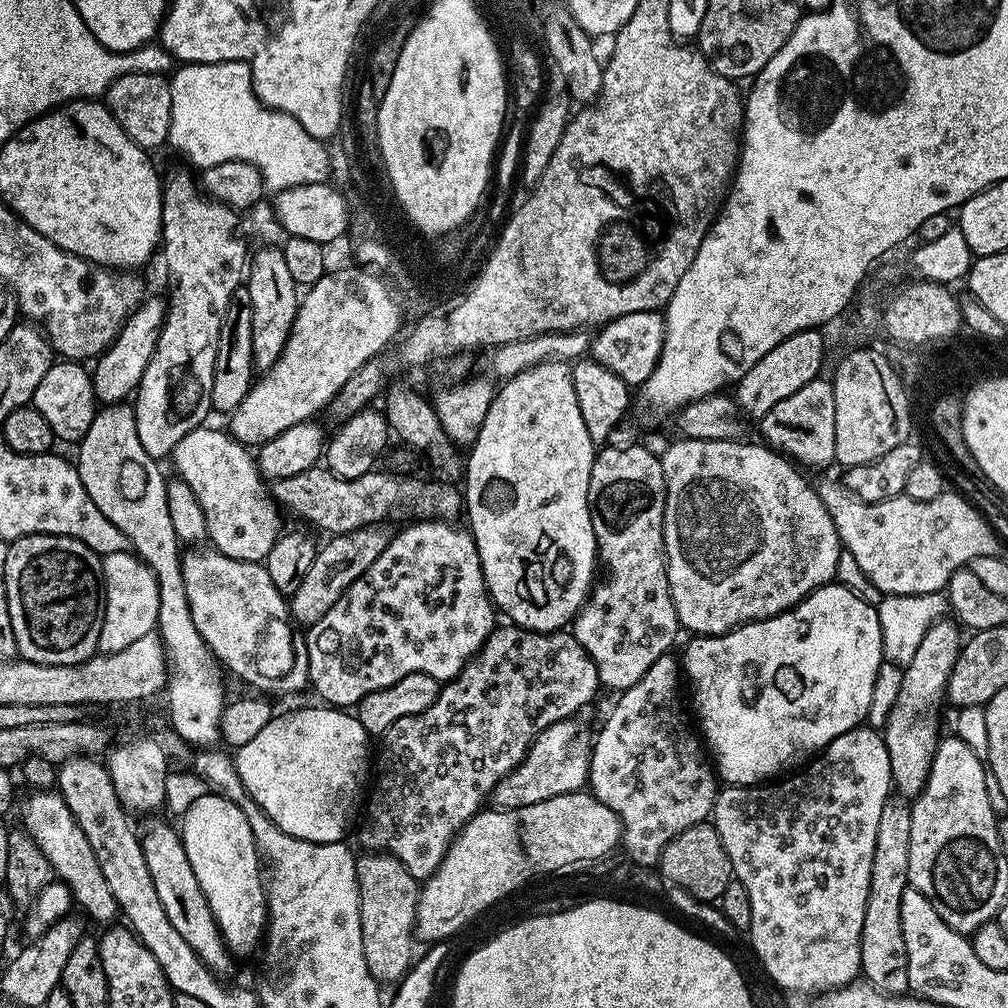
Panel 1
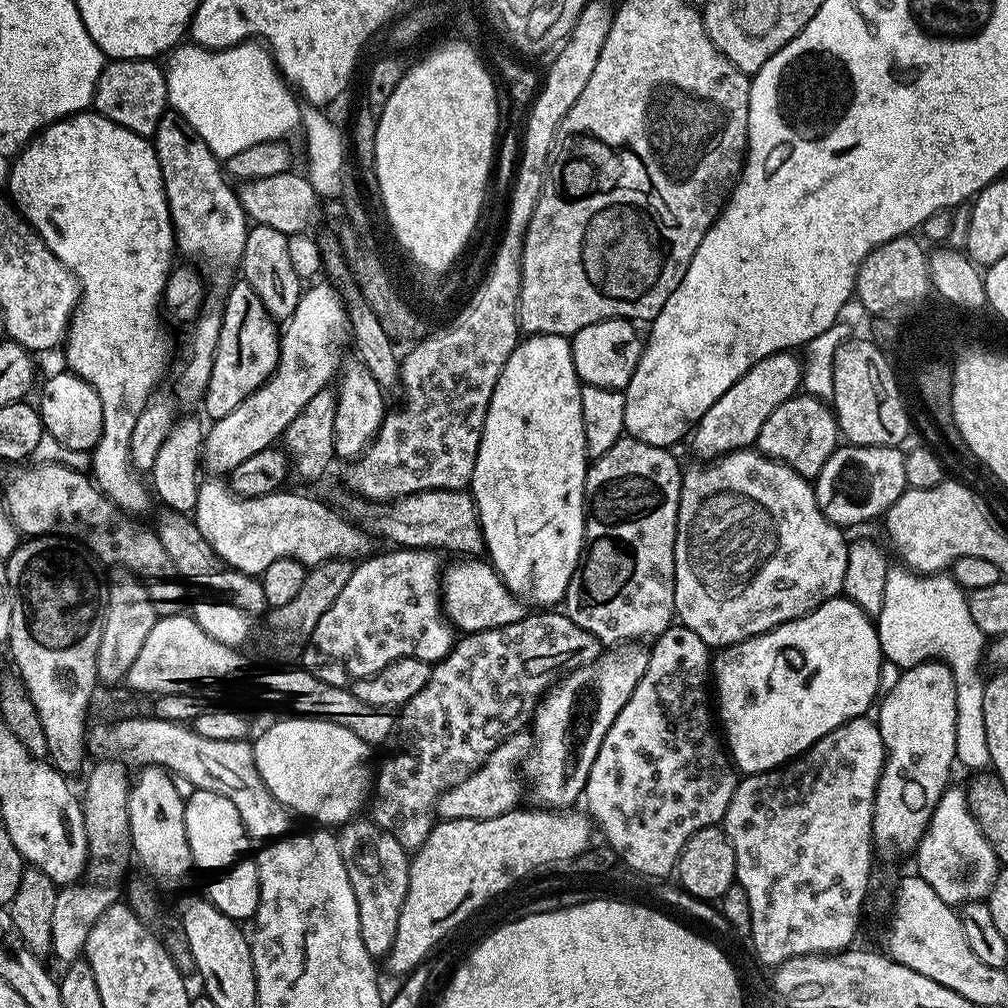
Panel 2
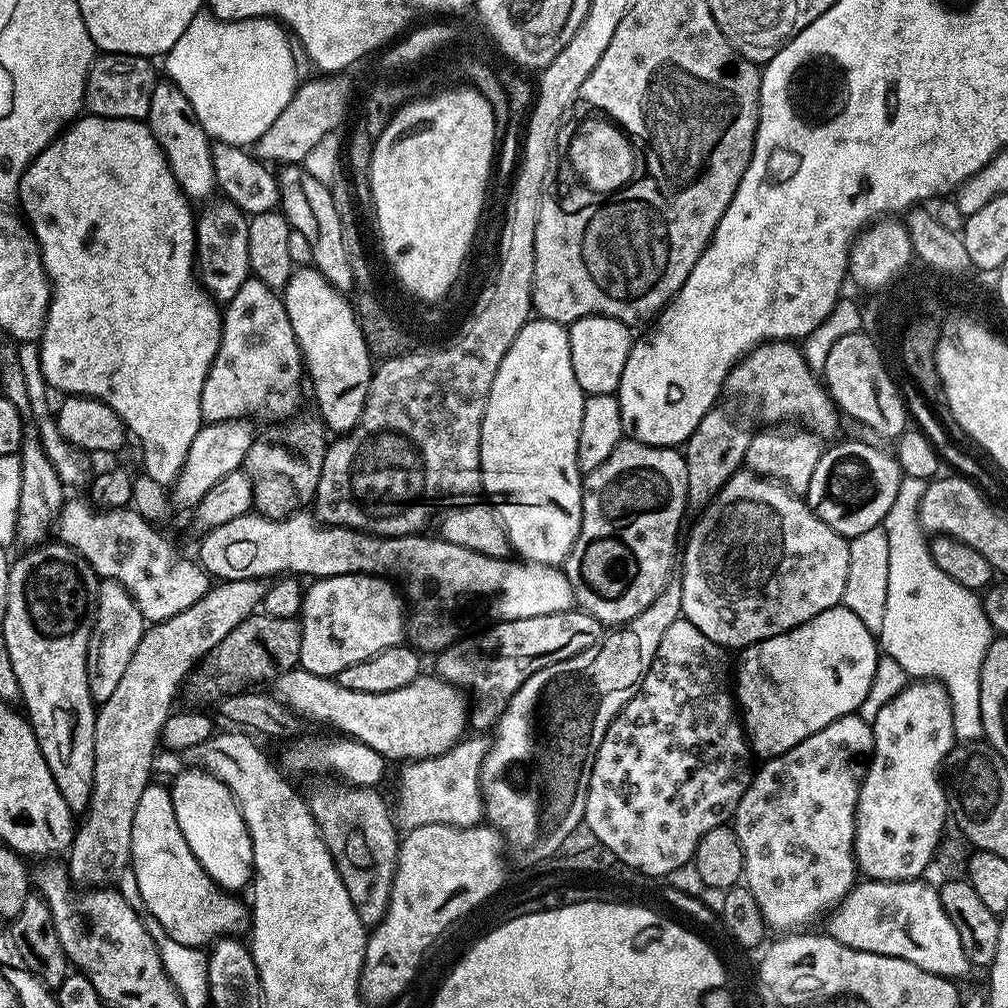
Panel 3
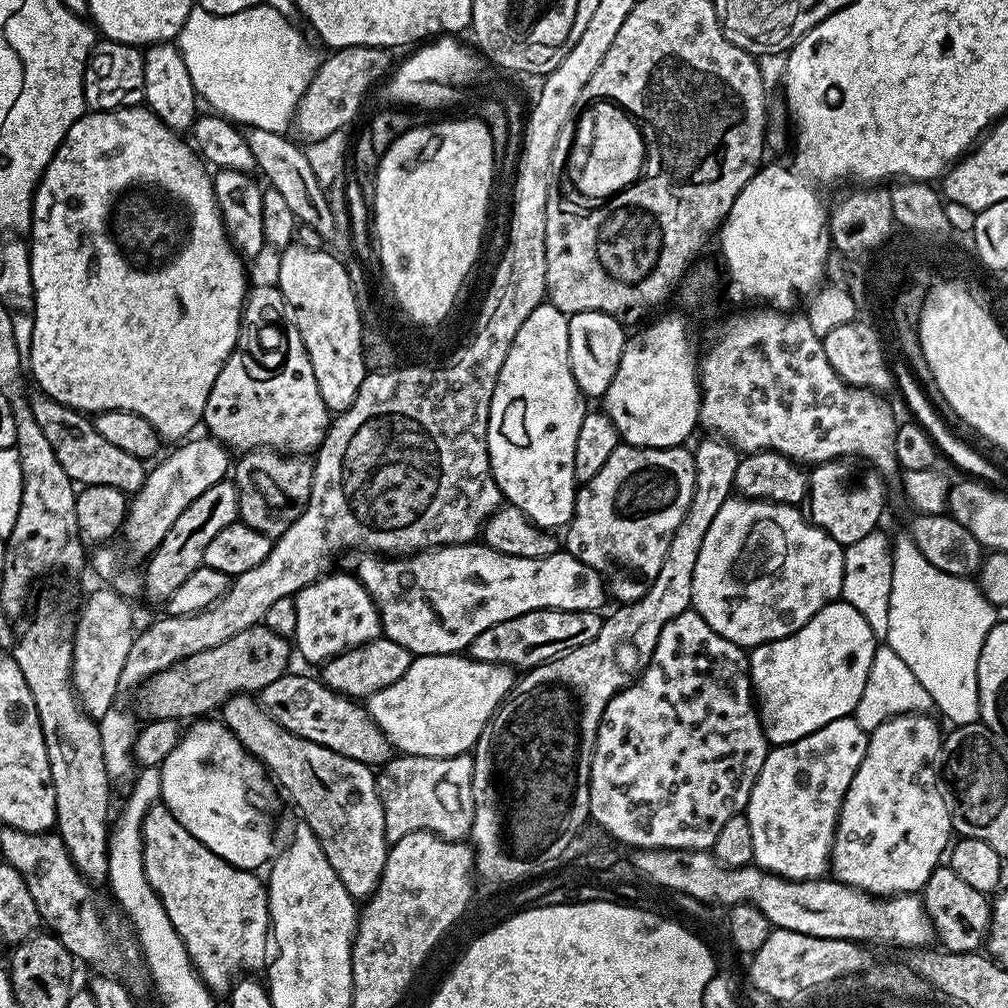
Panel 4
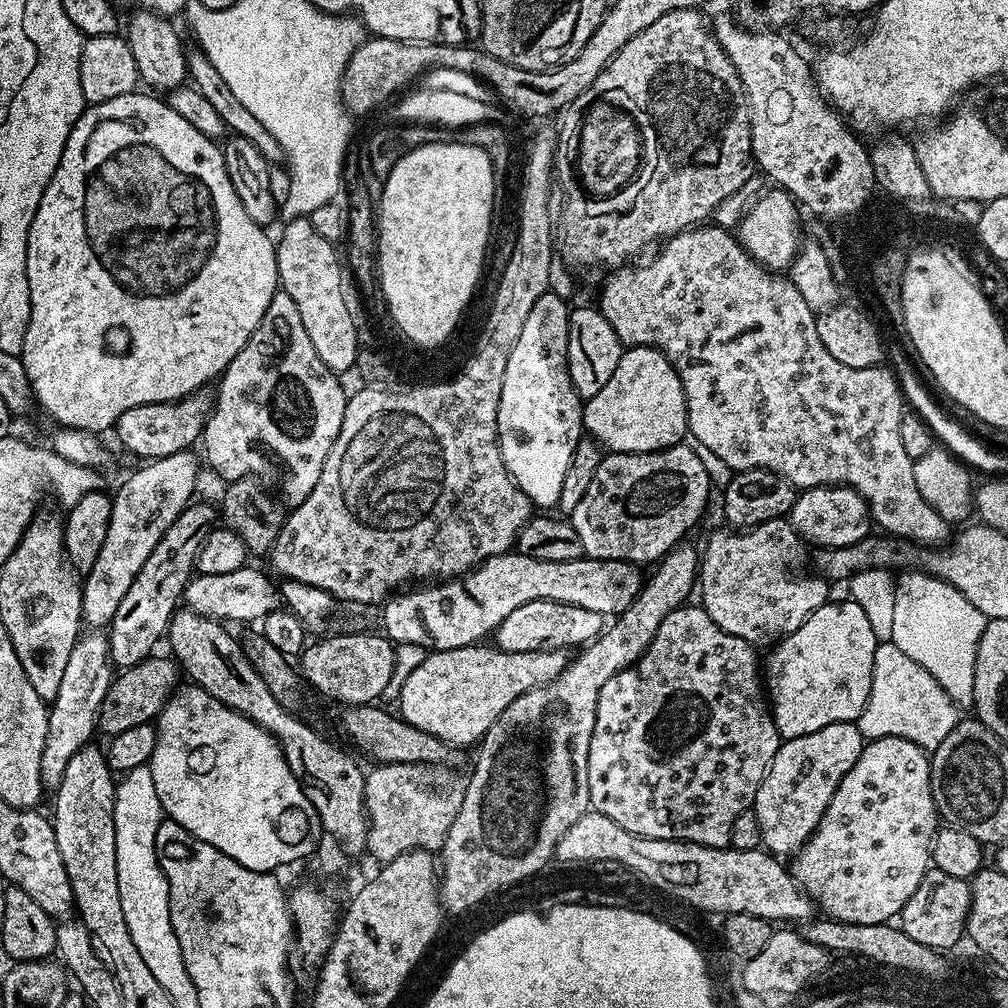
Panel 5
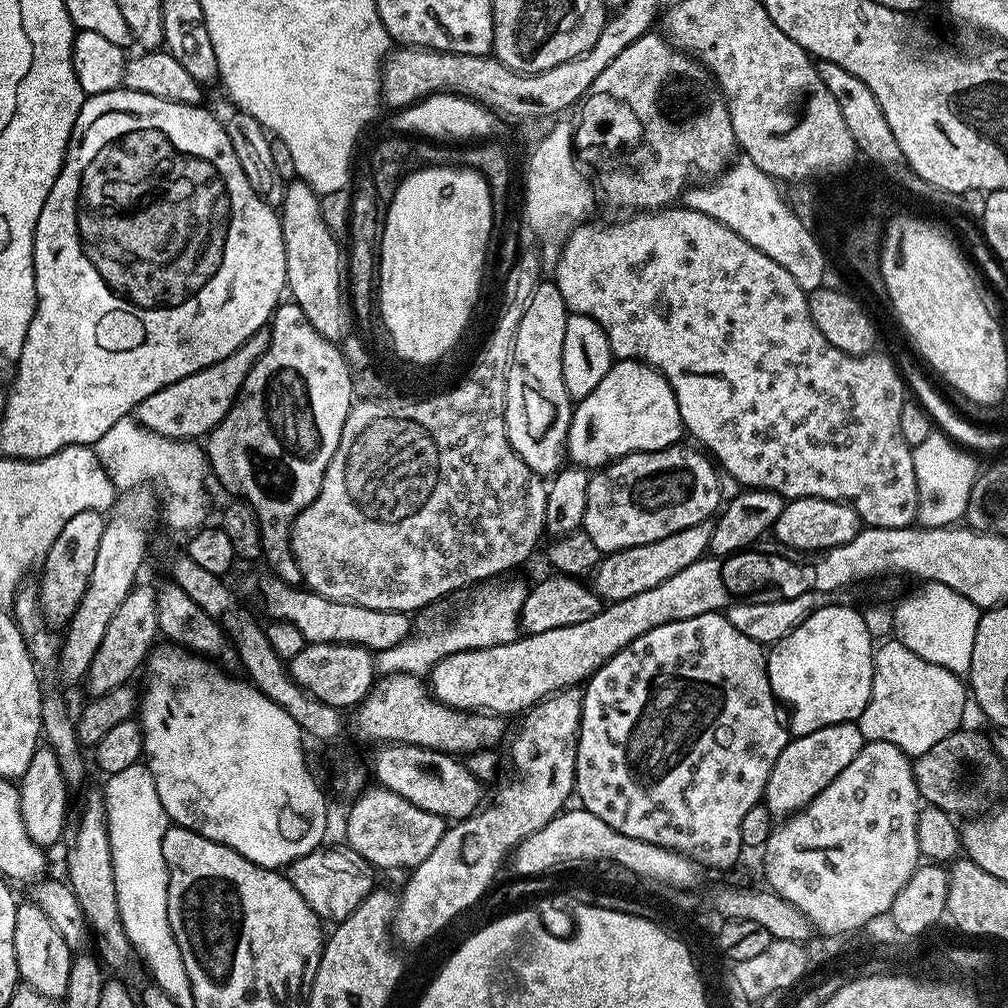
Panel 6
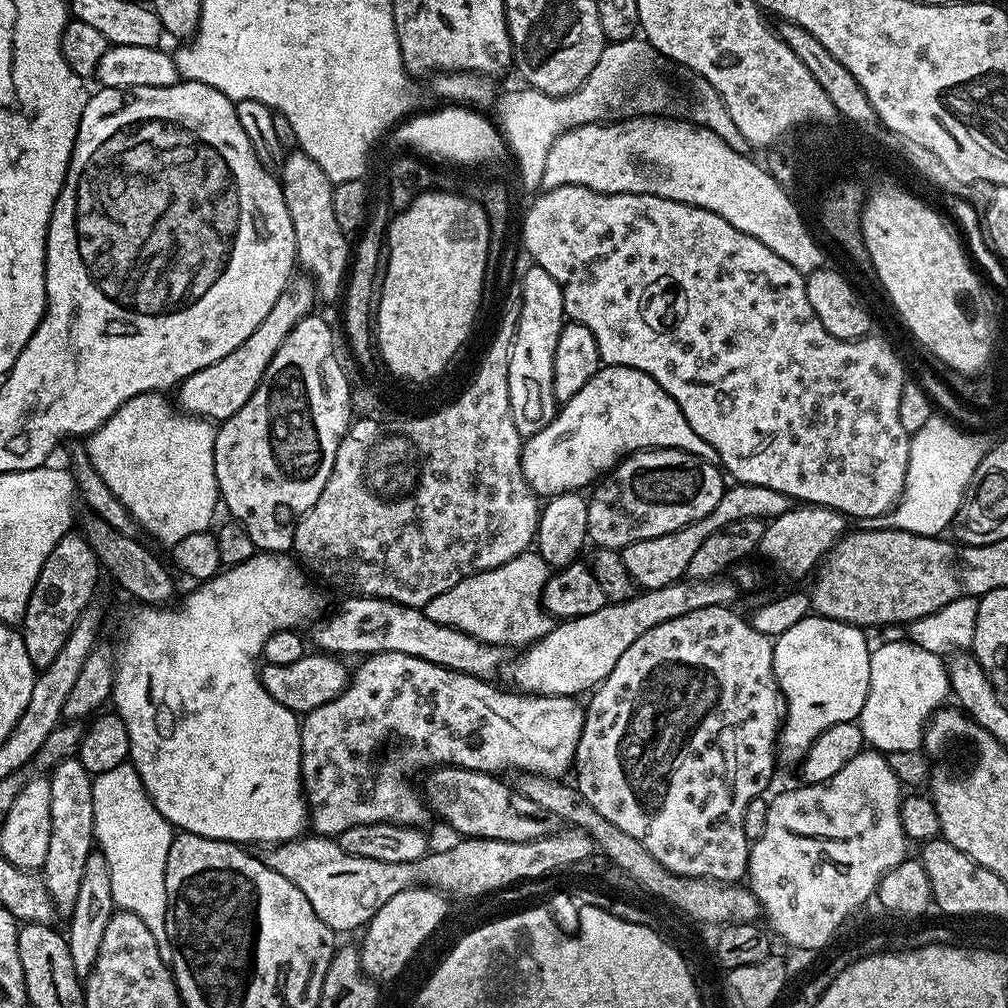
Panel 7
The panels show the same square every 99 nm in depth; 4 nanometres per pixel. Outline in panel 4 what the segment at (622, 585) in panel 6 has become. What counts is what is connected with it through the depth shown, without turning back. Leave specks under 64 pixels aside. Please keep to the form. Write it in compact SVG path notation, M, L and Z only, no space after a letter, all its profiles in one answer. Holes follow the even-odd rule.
M473 542L470 544L448 544L444 548L426 548L423 552L413 552L406 556L389 558L383 554L360 554L356 560L354 575L364 589L372 595L372 601L376 604L380 612L380 626L383 639L390 642L398 642L398 646L406 646L406 650L417 656L450 656L463 653L471 649L474 638L482 634L482 630L490 630L498 626L503 620L518 618L518 614L530 614L530 610L546 610L547 608L561 608L567 612L600 612L603 609L604 596L606 600L606 585L604 578L590 566L578 562L567 550L561 550L550 554L546 558L522 558L521 556L511 556L502 554L498 550L488 547L483 542Z

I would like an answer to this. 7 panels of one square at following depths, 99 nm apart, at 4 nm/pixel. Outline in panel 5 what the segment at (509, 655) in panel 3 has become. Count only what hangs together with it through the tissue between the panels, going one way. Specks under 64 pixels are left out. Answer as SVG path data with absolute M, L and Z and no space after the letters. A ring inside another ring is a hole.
M535 600L526 602L526 606L518 606L518 610L502 618L494 633L494 644L502 651L576 650L591 644L605 627L605 617L594 610L582 610L582 606L570 606L566 602Z

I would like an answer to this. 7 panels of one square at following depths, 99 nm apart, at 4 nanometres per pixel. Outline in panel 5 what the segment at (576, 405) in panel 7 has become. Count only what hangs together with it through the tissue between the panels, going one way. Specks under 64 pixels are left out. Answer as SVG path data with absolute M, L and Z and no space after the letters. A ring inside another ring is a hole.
M625 347L610 382L598 394L587 397L583 410L584 432L609 453L660 452L681 443L688 432L682 382L658 348Z

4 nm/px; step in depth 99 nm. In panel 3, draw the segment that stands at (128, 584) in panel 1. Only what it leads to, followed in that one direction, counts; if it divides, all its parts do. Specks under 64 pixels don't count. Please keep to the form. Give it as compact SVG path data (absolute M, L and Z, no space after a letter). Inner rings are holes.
M101 579L96 621L88 647L88 685L93 701L102 702L114 694L134 650L138 650L145 627L146 622L126 586L116 580Z

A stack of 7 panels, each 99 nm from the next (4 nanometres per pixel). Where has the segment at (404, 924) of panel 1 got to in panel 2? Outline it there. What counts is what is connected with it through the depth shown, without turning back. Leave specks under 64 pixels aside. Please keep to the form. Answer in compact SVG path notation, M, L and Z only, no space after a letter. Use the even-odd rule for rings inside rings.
M353 818L339 829L340 853L358 902L362 946L374 958L384 958L390 946L394 946L394 934L398 934L398 914L402 914L402 902L406 900L410 856L398 838L373 824L371 819L360 819Z

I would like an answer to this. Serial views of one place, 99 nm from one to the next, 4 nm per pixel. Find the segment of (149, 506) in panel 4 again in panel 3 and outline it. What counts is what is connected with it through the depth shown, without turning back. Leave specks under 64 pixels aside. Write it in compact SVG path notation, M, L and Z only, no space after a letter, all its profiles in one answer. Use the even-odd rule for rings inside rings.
M247 419L223 420L217 424L205 423L198 430L194 442L190 442L190 454L186 454L184 469L178 474L176 483L171 485L170 496L173 501L187 510L195 509L200 499L217 482L222 482L226 474L239 472L244 468L244 459L254 439L254 431Z

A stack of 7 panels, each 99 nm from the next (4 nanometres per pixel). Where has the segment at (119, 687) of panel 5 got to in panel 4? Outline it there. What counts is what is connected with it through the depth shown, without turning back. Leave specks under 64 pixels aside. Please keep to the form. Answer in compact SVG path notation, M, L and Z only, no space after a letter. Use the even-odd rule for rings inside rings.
M262 622L255 624L250 626L250 630L242 630L242 634L234 634L234 638L226 638L222 646L190 654L190 658L144 681L135 697L135 711L145 721L191 722L207 717L232 696L259 694L266 686L270 686L270 682L285 676L290 668L288 659L291 656L294 656L294 648L289 637L279 636Z

